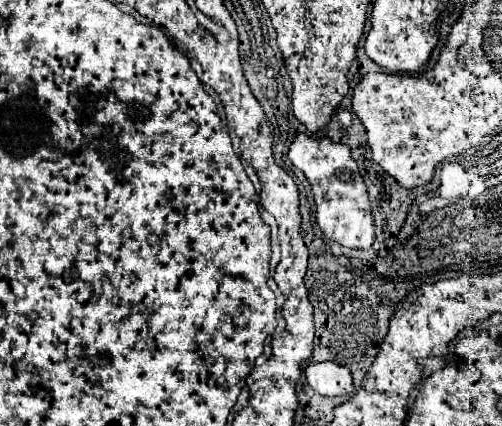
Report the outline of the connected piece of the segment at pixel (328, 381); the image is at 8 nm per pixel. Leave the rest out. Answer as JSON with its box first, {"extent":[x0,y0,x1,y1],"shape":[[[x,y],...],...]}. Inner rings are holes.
{"extent":[304,362,354,396],"shape":[[[336,362],[308,364],[304,374],[306,382],[322,396],[342,396],[354,392],[350,370]]]}

